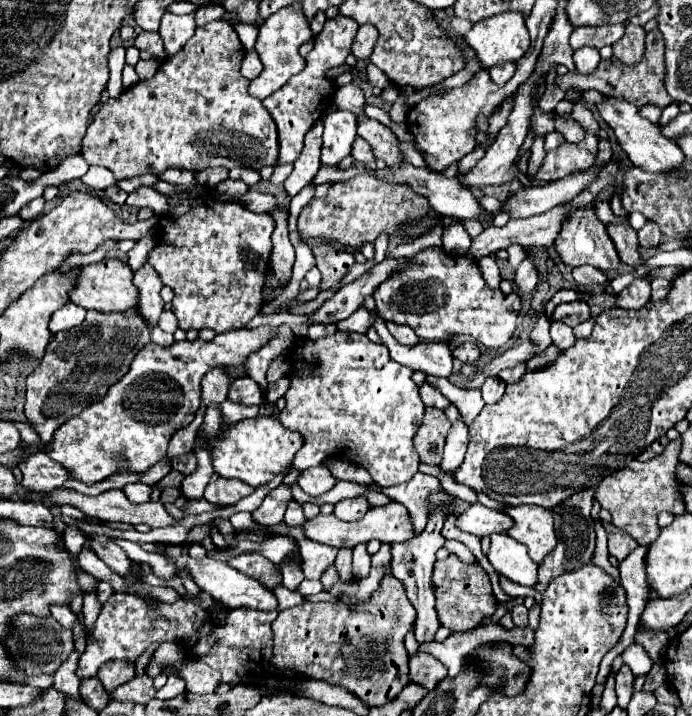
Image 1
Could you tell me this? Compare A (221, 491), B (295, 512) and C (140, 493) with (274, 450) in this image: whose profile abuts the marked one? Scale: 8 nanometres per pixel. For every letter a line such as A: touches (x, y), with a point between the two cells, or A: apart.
A: touches (236, 479)
B: apart
C: apart

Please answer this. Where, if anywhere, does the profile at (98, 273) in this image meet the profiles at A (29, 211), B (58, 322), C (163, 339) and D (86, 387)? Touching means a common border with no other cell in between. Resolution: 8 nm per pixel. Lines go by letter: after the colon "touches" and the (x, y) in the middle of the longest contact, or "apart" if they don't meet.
A: apart
B: touches (78, 304)
C: apart
D: touches (114, 311)

